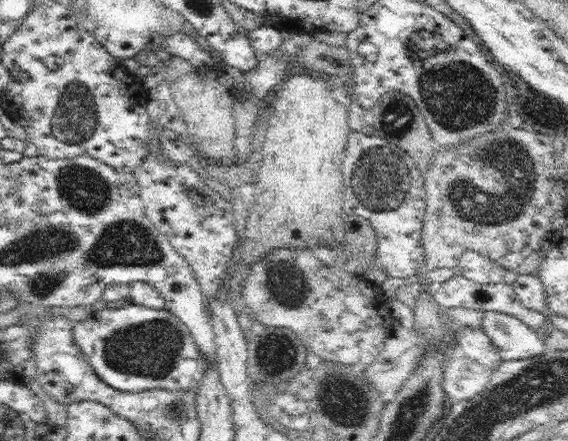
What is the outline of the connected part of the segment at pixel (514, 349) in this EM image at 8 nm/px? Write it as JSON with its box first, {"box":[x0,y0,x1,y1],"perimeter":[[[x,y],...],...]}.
{"box":[482,312,544,361],"perimeter":[[[484,312],[482,330],[504,361],[544,354],[544,340],[522,320],[502,312]]]}

